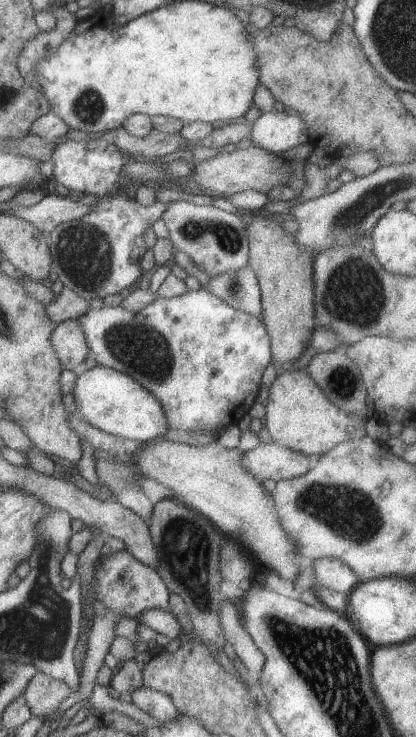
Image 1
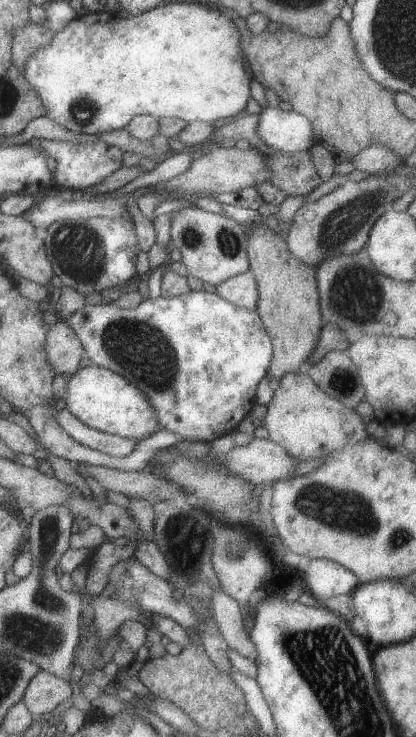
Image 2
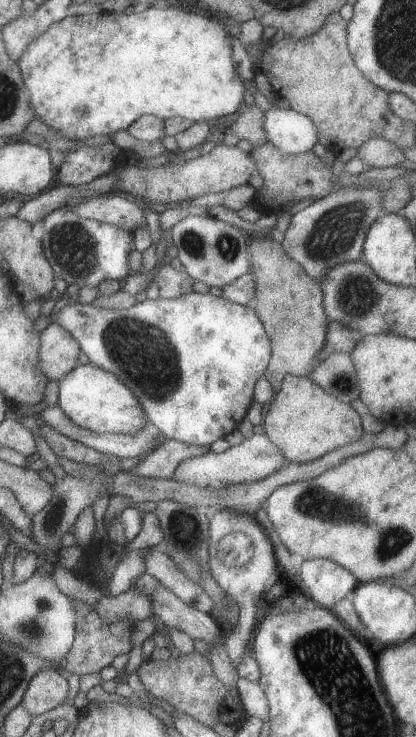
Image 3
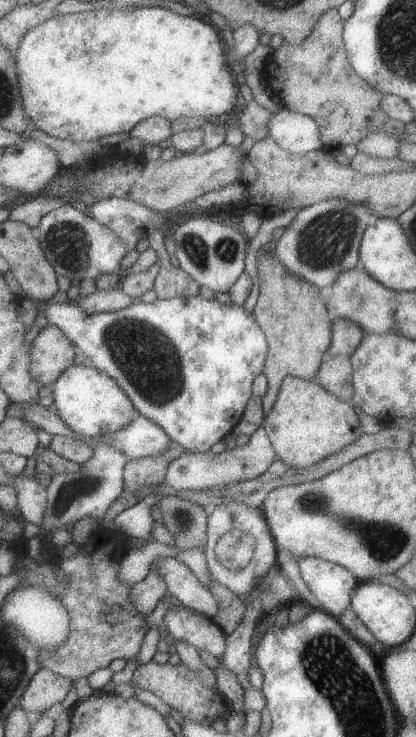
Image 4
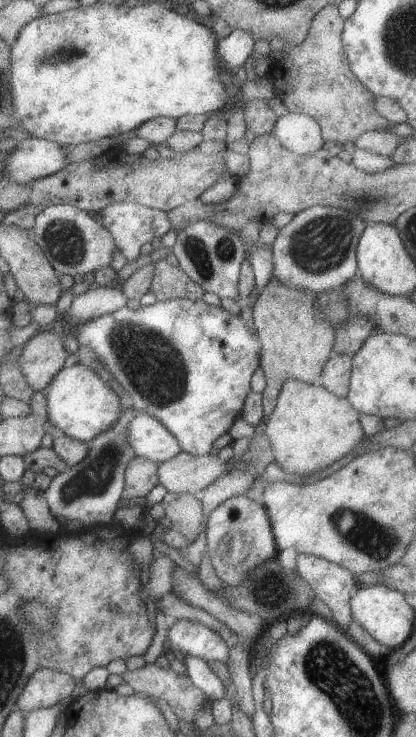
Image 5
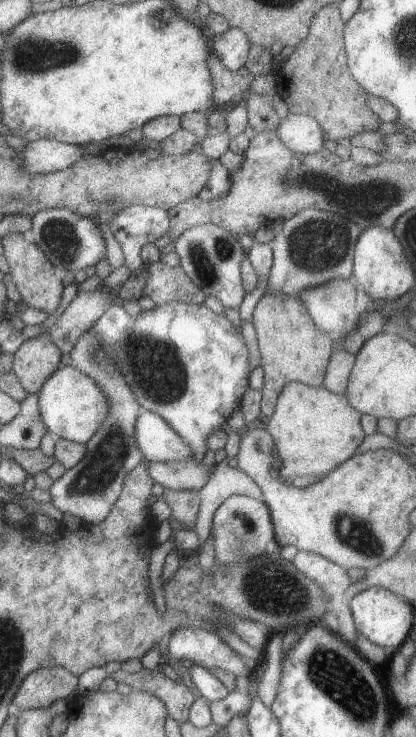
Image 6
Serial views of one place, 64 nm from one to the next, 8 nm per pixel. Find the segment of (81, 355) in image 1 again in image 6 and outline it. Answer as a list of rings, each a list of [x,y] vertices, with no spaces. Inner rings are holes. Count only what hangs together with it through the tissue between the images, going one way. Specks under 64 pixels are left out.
[[[51,336],[29,338],[13,354],[11,372],[17,374],[27,394],[37,394],[47,378],[55,372],[61,354],[63,352],[53,344]]]

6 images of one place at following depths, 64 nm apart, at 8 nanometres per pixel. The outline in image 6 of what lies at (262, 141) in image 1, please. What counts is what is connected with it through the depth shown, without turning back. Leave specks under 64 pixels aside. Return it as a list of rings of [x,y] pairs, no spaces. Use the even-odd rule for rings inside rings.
[[[289,114],[281,118],[277,126],[277,136],[281,142],[297,154],[315,154],[323,148],[323,128],[311,116]]]

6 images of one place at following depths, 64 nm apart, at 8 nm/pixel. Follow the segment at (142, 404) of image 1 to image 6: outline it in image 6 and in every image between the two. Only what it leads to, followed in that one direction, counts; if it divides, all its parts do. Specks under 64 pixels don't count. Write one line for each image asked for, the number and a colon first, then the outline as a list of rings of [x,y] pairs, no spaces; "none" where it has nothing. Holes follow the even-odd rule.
2: [[[91,364],[89,368],[77,370],[67,378],[69,378],[67,396],[65,396],[67,410],[77,420],[81,420],[81,424],[87,424],[99,432],[121,436],[133,442],[147,440],[159,430],[159,420],[149,398],[135,384],[125,380],[121,374]]]
3: [[[93,364],[73,368],[59,382],[59,398],[57,406],[73,420],[77,426],[87,428],[97,434],[137,434],[145,424],[149,424],[137,396],[133,396],[131,388],[119,380],[119,376],[97,368]]]
4: [[[89,364],[71,366],[57,378],[57,382],[53,384],[53,404],[59,418],[71,428],[71,432],[85,438],[99,438],[119,432],[127,428],[135,416],[139,416],[137,408],[131,404],[121,386],[109,374],[103,374]]]
5: [[[83,364],[59,370],[47,388],[47,422],[59,428],[67,438],[91,444],[99,434],[111,430],[123,414],[121,396],[93,368]]]
6: [[[63,366],[55,370],[37,394],[39,394],[39,412],[43,416],[47,430],[57,434],[61,440],[87,444],[109,416],[109,400],[103,388],[91,376],[85,376],[75,366]]]

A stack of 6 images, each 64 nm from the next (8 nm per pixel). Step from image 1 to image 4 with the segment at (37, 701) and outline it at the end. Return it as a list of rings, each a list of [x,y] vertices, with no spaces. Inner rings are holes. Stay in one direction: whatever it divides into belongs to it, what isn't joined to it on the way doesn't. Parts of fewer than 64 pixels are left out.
[[[39,668],[37,674],[31,676],[29,686],[25,688],[19,708],[23,708],[29,716],[47,712],[55,702],[63,702],[65,694],[71,690],[69,678],[63,678],[47,668]]]

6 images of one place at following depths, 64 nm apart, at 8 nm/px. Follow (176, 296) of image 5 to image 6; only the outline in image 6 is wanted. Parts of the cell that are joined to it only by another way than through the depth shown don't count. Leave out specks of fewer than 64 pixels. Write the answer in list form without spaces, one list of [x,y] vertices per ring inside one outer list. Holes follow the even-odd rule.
[[[155,262],[151,266],[147,264],[147,270],[149,270],[149,278],[143,294],[149,296],[155,302],[155,306],[171,304],[171,302],[185,302],[195,306],[205,304],[207,298],[205,292],[189,280],[189,276],[183,272],[181,266],[171,268],[161,262]]]

